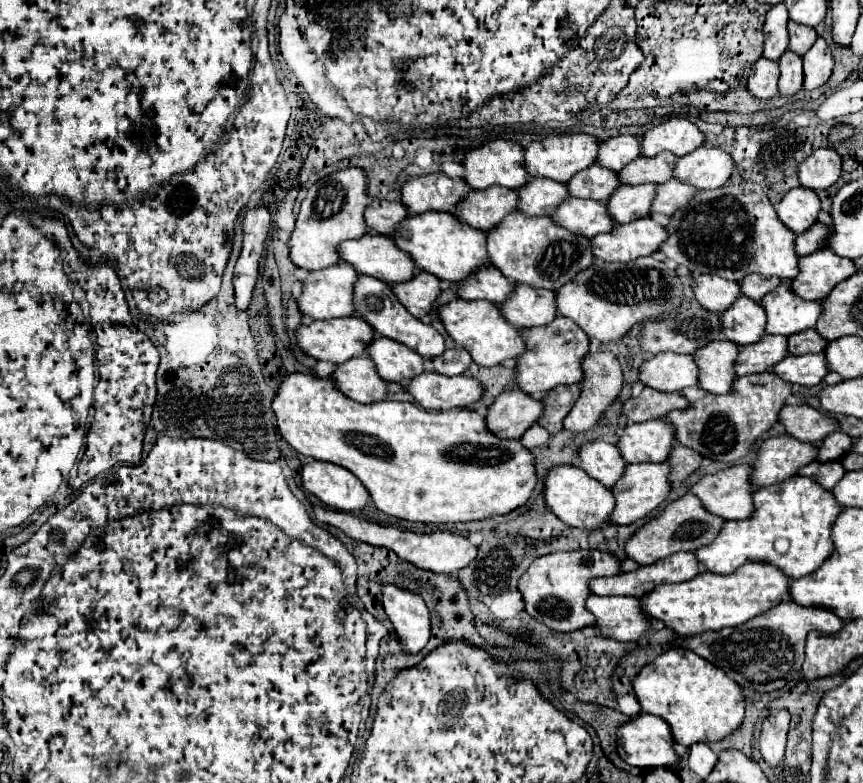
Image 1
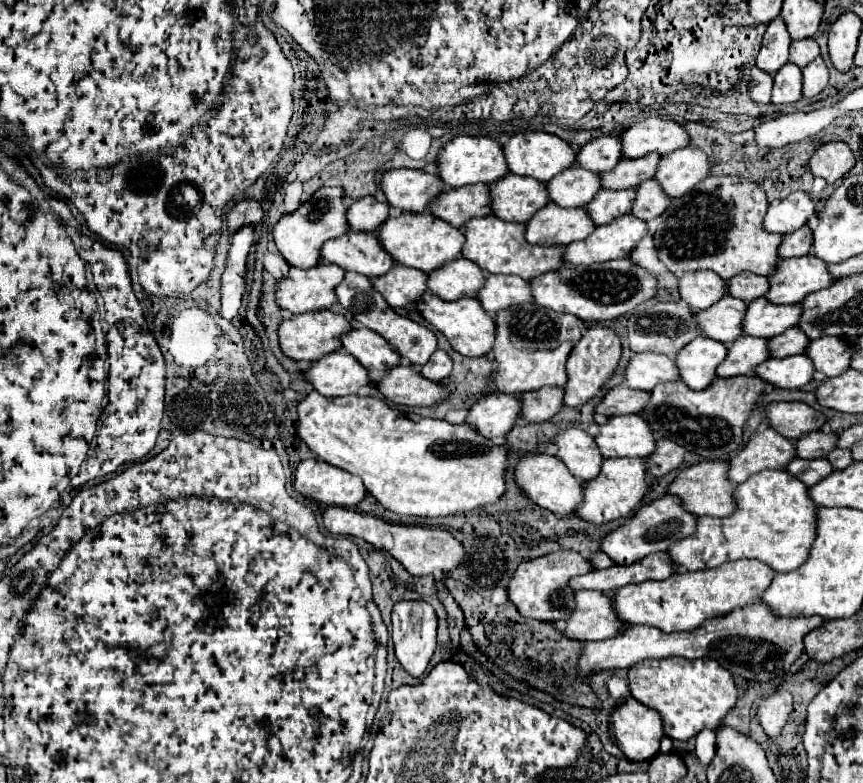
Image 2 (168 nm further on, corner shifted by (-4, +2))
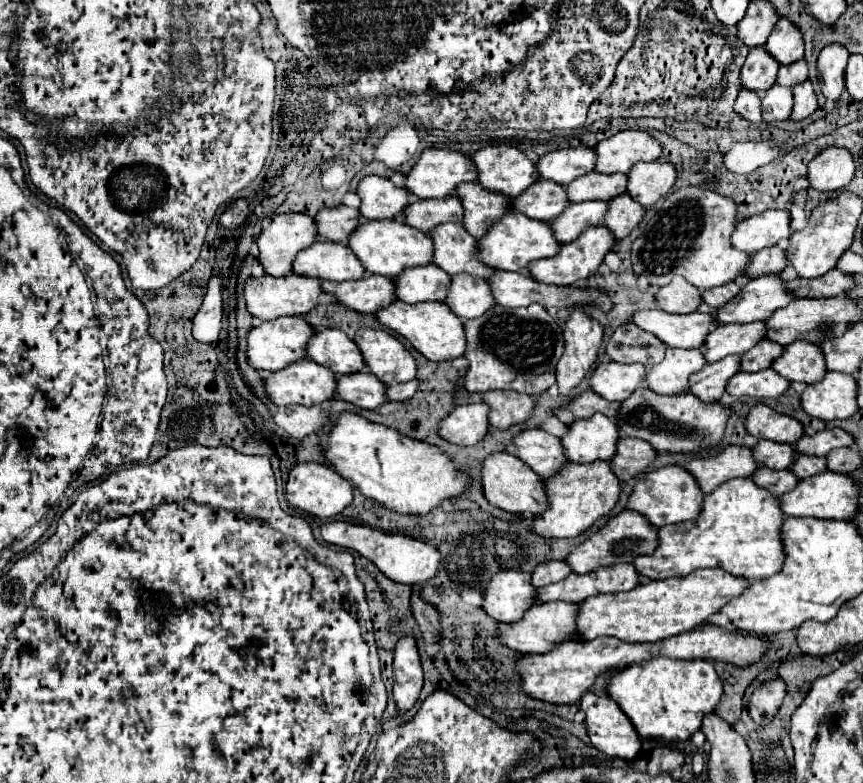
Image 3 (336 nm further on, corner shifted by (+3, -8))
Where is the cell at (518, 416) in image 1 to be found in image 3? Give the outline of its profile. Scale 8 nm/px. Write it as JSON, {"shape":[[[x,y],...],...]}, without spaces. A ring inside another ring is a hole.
{"shape":[[[469,403],[455,407],[439,427],[439,435],[455,445],[477,445],[489,433],[489,405]]]}

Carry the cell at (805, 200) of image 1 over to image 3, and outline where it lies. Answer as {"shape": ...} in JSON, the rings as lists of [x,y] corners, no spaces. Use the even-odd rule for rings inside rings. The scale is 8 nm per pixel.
{"shape":[[[767,209],[761,215],[737,223],[737,229],[733,233],[733,247],[753,255],[759,249],[777,245],[781,239],[789,239],[789,237],[791,237],[791,229],[789,229],[787,211]]]}

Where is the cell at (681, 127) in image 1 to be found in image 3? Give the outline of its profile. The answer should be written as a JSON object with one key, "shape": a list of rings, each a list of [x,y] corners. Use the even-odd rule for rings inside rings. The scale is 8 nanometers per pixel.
{"shape":[[[625,129],[613,137],[597,143],[597,171],[599,173],[627,173],[639,161],[657,161],[661,157],[661,143],[639,129]]]}

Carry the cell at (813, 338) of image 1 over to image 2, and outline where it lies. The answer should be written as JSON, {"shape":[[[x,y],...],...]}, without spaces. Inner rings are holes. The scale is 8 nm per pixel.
{"shape":[[[798,327],[786,329],[784,333],[780,333],[780,337],[772,337],[768,339],[768,351],[772,357],[790,357],[790,355],[800,355],[804,353],[808,345],[808,337],[804,333],[800,333]]]}

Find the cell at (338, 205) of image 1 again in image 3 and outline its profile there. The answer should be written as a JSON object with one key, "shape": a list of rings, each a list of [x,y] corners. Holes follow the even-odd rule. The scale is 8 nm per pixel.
{"shape":[[[279,213],[273,215],[271,225],[261,231],[257,245],[259,245],[259,263],[265,267],[265,273],[273,277],[285,277],[293,271],[293,261],[299,251],[307,249],[319,239],[317,223],[307,213]]]}

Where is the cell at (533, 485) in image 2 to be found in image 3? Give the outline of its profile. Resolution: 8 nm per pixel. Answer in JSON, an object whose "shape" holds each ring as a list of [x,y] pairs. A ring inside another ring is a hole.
{"shape":[[[507,453],[489,455],[483,461],[483,491],[491,505],[509,511],[509,513],[523,513],[523,515],[541,515],[549,507],[549,497],[545,493],[545,481],[525,463]]]}

